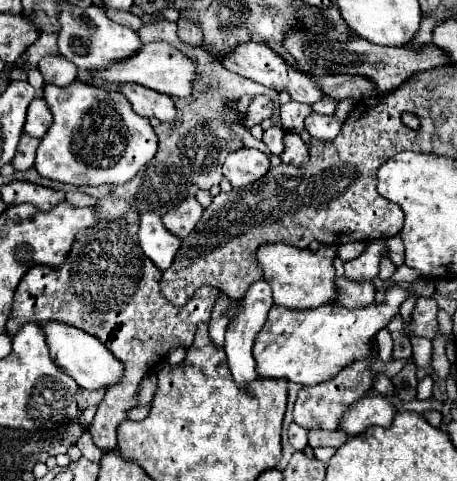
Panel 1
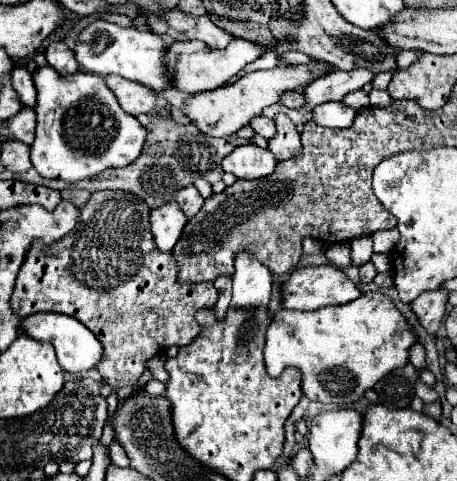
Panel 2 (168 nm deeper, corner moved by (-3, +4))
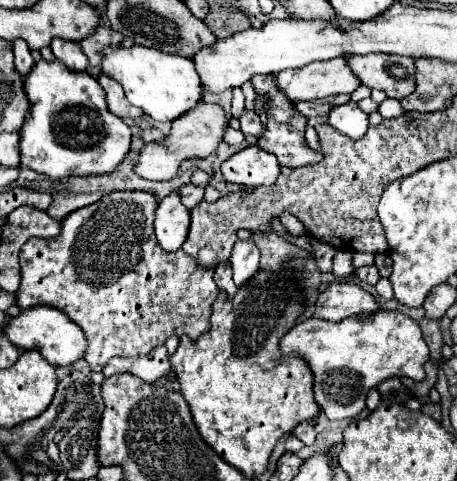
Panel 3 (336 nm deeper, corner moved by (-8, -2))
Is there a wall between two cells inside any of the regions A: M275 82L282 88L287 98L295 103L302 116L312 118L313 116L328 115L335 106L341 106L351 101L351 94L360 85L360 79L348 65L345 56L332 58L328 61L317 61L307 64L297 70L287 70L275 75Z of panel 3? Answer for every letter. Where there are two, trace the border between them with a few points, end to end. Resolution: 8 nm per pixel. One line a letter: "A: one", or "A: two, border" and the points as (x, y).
A: two, border (349, 95), (339, 93), (315, 100), (300, 100), (295, 103)

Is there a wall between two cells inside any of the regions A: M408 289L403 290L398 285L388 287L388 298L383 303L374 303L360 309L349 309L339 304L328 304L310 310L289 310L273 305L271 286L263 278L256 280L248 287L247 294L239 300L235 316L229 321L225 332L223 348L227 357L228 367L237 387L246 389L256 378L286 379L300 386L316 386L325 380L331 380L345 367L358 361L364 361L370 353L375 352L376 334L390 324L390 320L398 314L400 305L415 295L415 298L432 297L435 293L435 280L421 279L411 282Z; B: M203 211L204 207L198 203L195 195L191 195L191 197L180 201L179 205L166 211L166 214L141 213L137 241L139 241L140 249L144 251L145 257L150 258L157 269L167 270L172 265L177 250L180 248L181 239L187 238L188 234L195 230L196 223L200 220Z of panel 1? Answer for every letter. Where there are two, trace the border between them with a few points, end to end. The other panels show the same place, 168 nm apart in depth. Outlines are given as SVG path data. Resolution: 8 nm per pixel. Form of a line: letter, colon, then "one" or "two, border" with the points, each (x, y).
A: two, border (272, 304), (263, 325), (255, 336), (252, 346), (255, 369), (259, 376)
B: two, border (161, 215), (160, 220), (163, 225), (170, 232), (181, 238)

